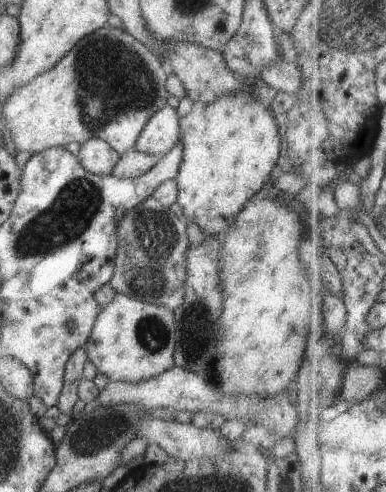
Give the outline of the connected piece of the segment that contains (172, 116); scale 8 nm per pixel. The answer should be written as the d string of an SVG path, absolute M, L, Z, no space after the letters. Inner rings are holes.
M165 105L150 116L150 120L142 126L133 150L154 156L156 159L164 155L180 137L180 124L175 108Z

